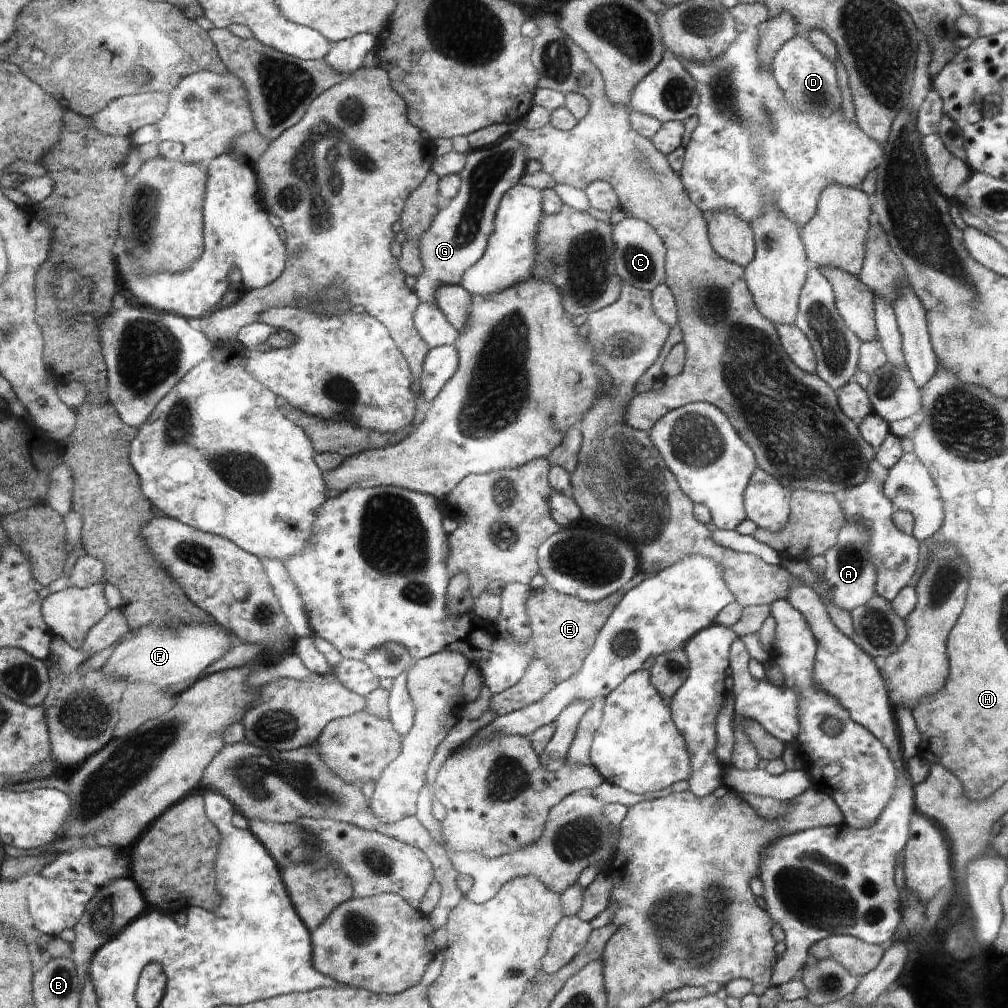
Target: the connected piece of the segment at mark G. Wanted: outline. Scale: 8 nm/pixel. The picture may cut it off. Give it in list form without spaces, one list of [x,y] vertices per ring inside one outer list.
[[[510,136],[486,149],[468,152],[466,164],[459,173],[461,185],[454,202],[436,214],[419,239],[423,272],[416,279],[414,288],[422,304],[436,302],[436,294],[444,285],[462,284],[464,274],[486,252],[490,234],[495,230],[494,214],[498,213],[498,202],[502,202],[508,188],[514,188],[525,174],[526,155],[528,150],[523,143]]]

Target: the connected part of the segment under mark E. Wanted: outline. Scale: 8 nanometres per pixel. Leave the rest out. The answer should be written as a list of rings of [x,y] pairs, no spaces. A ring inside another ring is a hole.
[[[548,584],[532,590],[526,608],[533,630],[535,658],[546,660],[555,667],[558,682],[565,681],[582,668],[602,626],[606,624],[607,618],[612,614],[616,604],[622,600],[622,596],[620,590],[602,601],[593,603],[562,594]]]

